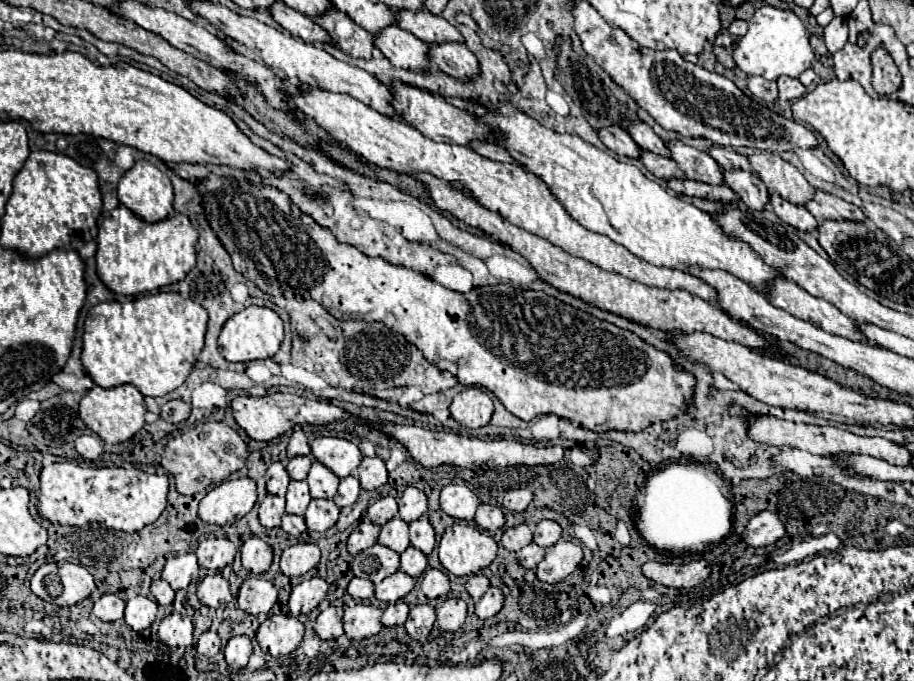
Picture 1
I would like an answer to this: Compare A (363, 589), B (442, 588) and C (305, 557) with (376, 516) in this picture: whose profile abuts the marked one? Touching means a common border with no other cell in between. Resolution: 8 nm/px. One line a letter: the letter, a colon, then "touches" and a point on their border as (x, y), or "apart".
A: apart
B: apart
C: apart

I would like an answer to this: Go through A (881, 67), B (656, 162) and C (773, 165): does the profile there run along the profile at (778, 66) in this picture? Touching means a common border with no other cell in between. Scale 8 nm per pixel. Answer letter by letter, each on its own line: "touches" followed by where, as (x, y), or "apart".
A: apart
B: apart
C: apart

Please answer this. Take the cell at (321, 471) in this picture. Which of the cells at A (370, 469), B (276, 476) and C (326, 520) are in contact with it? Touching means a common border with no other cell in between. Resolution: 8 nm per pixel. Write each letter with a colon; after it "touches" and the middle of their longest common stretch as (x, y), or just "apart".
A: apart
B: apart
C: touches (322, 498)

